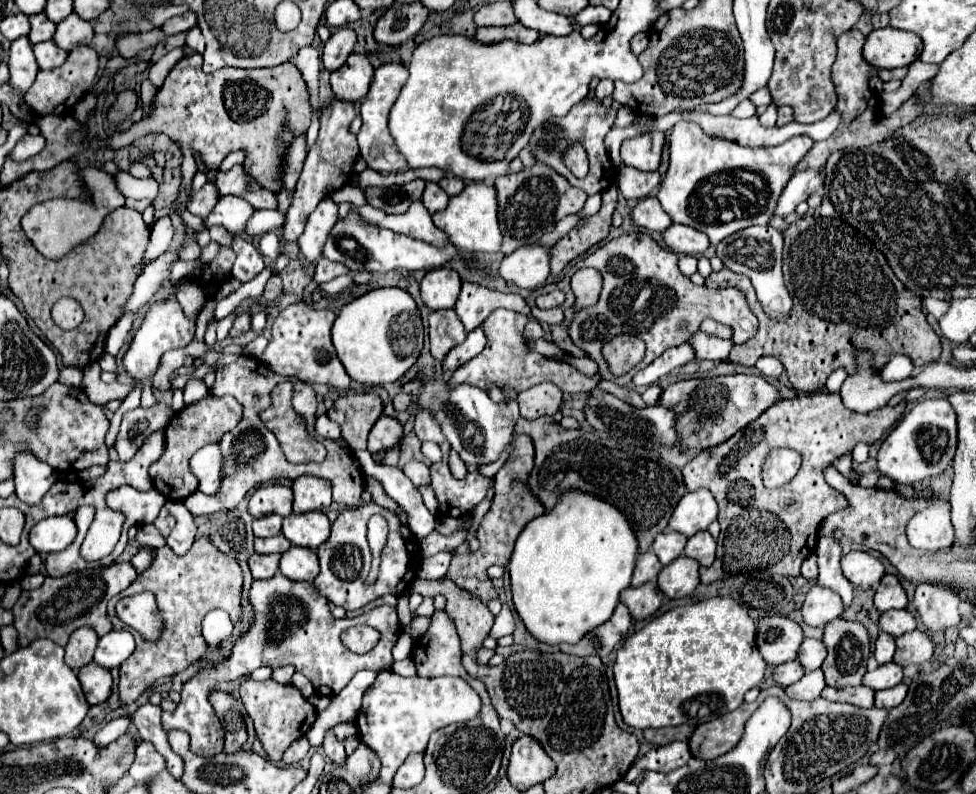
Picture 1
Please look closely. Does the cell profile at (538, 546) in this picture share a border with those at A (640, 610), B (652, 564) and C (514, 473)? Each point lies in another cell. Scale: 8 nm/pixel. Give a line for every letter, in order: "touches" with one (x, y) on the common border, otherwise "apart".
A: touches (621, 592)
B: touches (633, 570)
C: touches (520, 533)

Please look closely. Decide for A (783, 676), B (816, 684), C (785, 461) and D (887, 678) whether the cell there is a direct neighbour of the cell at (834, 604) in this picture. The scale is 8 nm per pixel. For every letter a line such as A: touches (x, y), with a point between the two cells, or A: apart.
A: apart
B: apart
C: apart
D: apart

